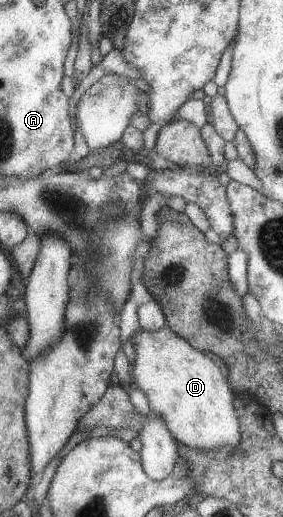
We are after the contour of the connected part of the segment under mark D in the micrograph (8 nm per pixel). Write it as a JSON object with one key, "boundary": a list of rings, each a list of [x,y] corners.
{"boundary":[[[168,326],[155,331],[136,330],[132,344],[135,353],[129,367],[131,386],[144,393],[150,412],[159,415],[176,444],[198,452],[224,445],[234,447],[240,433],[233,392],[210,356],[206,358]]]}

